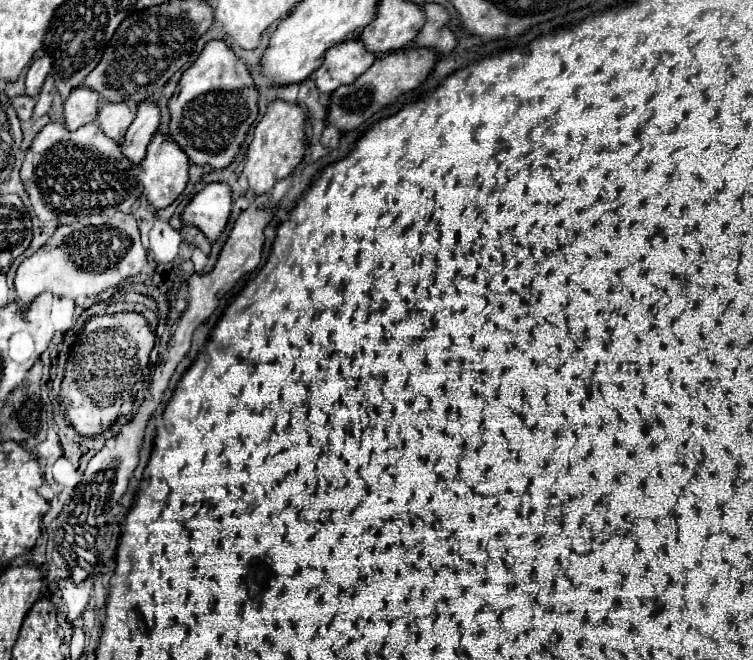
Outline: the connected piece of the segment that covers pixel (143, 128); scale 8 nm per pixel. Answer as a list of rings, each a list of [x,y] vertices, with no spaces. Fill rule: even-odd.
[[[154,102],[140,104],[134,122],[130,124],[126,136],[120,140],[120,150],[132,164],[142,162],[146,146],[154,136],[154,132],[158,130],[158,124],[160,124],[160,110],[156,108],[156,104]]]

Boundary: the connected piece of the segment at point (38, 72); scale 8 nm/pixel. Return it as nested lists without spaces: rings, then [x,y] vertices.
[[[48,54],[32,60],[32,64],[26,72],[26,94],[28,96],[36,96],[40,92],[40,86],[48,72],[50,72],[50,56]]]

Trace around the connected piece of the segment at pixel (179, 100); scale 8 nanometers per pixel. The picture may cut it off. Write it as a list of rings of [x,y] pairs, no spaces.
[[[212,40],[204,46],[204,50],[194,60],[194,64],[188,70],[184,70],[172,98],[168,100],[170,136],[188,154],[192,164],[198,164],[198,166],[208,164],[212,168],[226,168],[234,160],[236,152],[240,150],[240,146],[246,138],[246,132],[248,132],[250,124],[258,116],[256,98],[258,98],[258,94],[254,90],[254,82],[248,74],[248,68],[242,64],[242,60],[238,60],[234,56],[232,48],[226,42]]]

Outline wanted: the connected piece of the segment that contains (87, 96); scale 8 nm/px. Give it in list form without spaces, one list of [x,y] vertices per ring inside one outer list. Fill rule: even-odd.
[[[78,86],[70,92],[64,102],[64,124],[68,130],[78,130],[80,126],[96,118],[100,96],[86,86]]]

